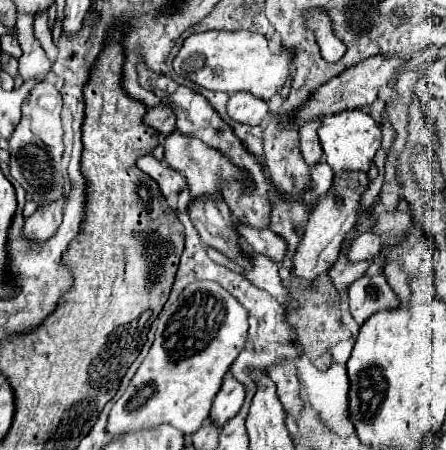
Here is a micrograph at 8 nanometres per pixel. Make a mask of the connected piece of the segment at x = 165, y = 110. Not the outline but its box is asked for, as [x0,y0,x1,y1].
[143,105,175,133]

